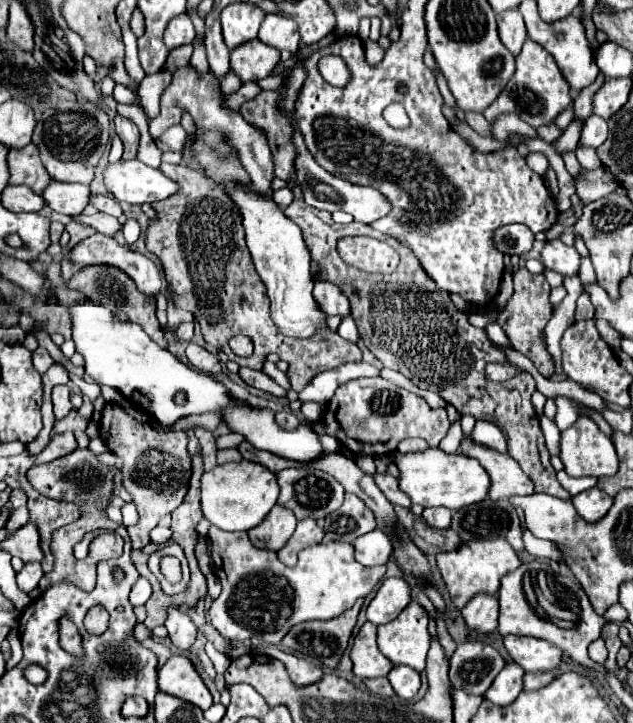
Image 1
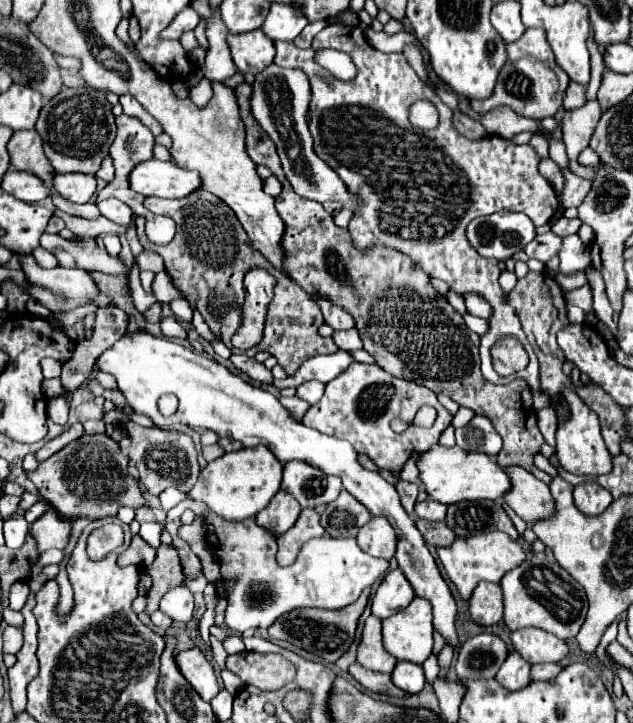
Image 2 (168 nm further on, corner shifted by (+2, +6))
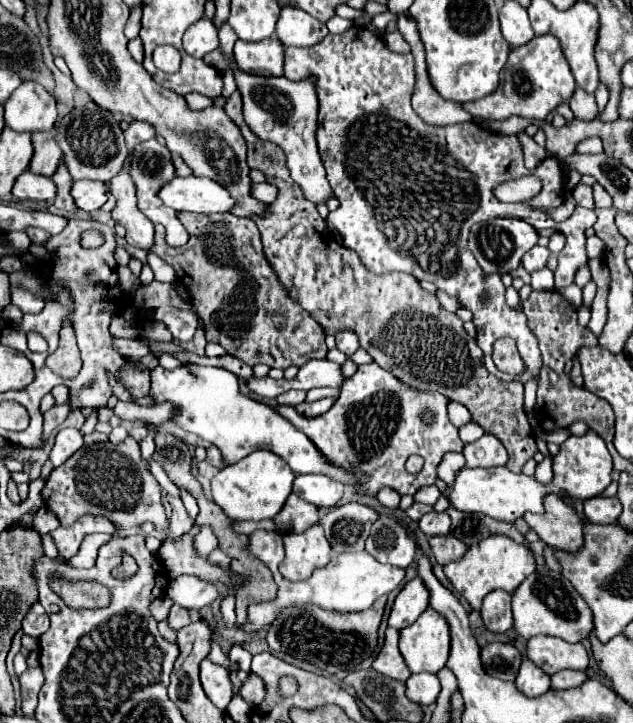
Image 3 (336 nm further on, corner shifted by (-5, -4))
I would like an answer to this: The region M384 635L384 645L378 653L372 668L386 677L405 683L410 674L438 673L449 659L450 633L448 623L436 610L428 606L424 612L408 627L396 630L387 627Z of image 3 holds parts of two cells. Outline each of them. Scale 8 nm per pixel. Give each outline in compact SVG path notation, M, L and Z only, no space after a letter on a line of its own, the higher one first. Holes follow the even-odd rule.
M428 606L414 623L399 629L399 651L411 674L438 673L449 659L448 623Z
M388 626L385 632L384 645L372 663L371 669L386 677L405 683L411 672L399 651L399 630Z

